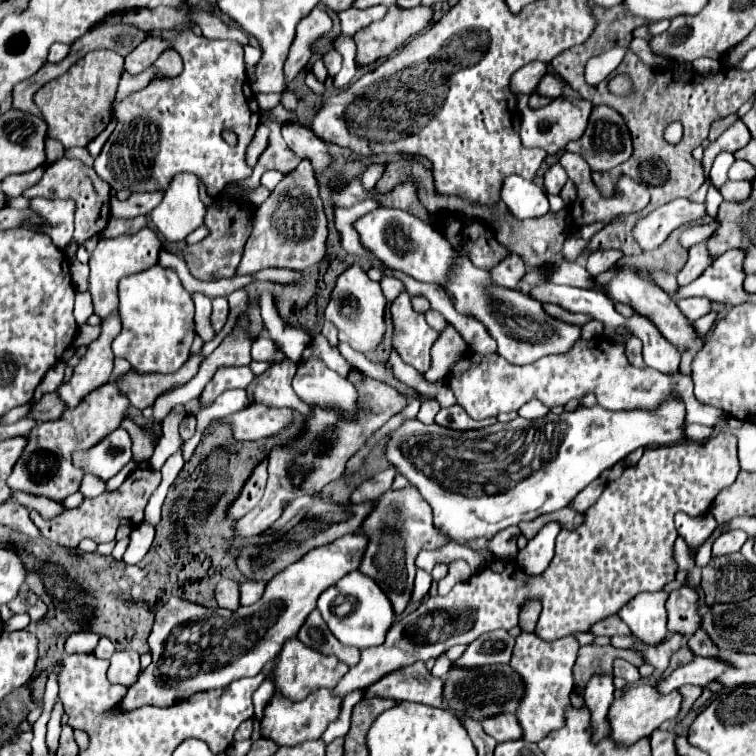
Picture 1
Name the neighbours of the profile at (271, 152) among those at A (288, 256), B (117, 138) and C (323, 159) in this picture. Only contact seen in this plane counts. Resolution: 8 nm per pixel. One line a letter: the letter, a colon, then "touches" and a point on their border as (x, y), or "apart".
A: touches (295, 168)
B: touches (246, 177)
C: touches (287, 144)

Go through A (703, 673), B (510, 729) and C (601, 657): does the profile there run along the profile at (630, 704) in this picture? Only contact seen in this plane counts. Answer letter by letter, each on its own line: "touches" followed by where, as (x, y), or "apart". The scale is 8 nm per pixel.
A: touches (662, 693)
B: apart
C: apart

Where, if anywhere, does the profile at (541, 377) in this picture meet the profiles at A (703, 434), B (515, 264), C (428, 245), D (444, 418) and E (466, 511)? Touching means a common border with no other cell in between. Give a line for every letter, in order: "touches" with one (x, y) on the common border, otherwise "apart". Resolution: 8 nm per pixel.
A: touches (701, 424)
B: apart
C: touches (519, 364)
D: touches (472, 417)
E: touches (649, 409)

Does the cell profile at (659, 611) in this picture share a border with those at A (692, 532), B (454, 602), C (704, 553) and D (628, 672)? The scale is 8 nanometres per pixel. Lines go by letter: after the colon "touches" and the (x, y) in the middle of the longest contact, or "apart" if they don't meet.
A: apart
B: touches (636, 595)
C: apart
D: apart

